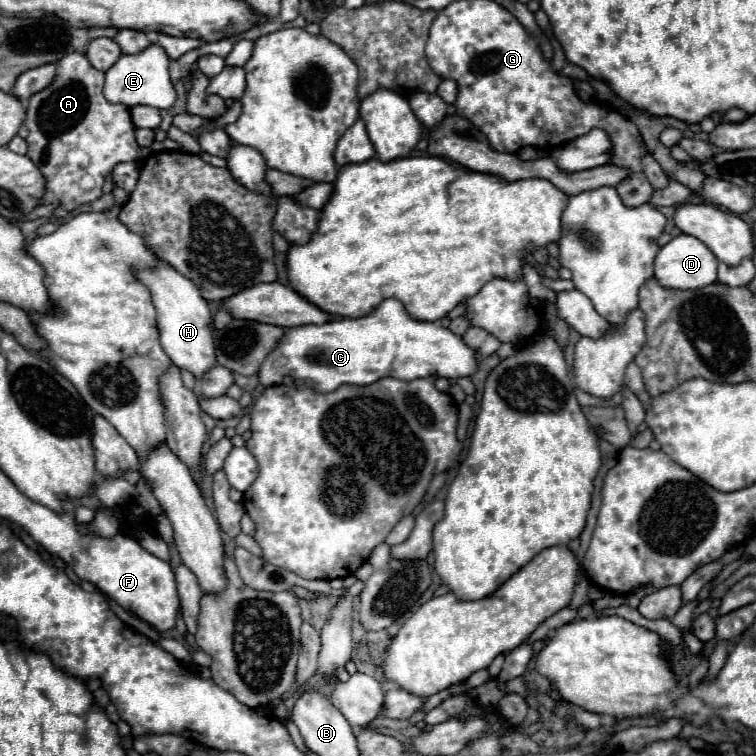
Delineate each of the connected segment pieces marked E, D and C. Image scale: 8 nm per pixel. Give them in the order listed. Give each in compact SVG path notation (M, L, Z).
M151 44L139 54L123 54L105 74L103 94L113 104L125 104L127 108L147 104L159 110L171 108L177 100L177 92L169 78L169 58L159 44Z
M679 234L669 244L665 244L655 256L655 278L663 288L705 288L705 284L717 282L717 258L713 252L695 236Z
M395 298L383 300L373 312L361 318L333 318L325 324L305 324L297 328L285 328L281 340L269 356L263 360L257 376L263 386L281 384L285 376L291 376L297 382L303 382L307 388L315 392L333 392L341 384L373 384L381 378L397 378L397 380L415 380L427 376L443 376L443 378L463 378L471 376L477 370L477 354L463 344L461 336L453 334L449 328L437 322L419 322L413 320L403 304Z

